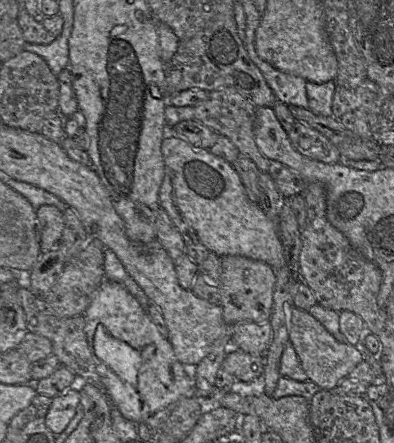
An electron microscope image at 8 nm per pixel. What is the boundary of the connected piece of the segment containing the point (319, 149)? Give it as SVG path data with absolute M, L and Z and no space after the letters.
M296 121L287 135L294 149L302 155L328 164L341 162L338 148L308 125Z

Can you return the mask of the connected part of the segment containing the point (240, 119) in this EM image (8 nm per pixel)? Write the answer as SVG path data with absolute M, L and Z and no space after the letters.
M225 87L211 91L207 100L194 106L194 120L201 122L227 137L238 148L241 155L251 159L261 172L273 173L274 163L258 149L254 139L256 106L234 88Z

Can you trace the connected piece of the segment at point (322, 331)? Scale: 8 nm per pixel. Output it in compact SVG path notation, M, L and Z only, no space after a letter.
M284 304L287 315L288 340L293 345L301 367L308 380L320 389L332 390L363 360L359 347L348 343L339 343L334 337L307 311Z

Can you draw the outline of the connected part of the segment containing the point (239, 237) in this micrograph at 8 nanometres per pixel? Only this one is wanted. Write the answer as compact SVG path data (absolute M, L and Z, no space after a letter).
M170 129L162 141L164 178L159 190L159 204L178 229L185 244L199 241L210 252L219 257L239 255L260 260L274 270L284 266L284 250L278 234L277 224L267 217L259 204L252 202L233 166L209 150L198 148L174 136Z

